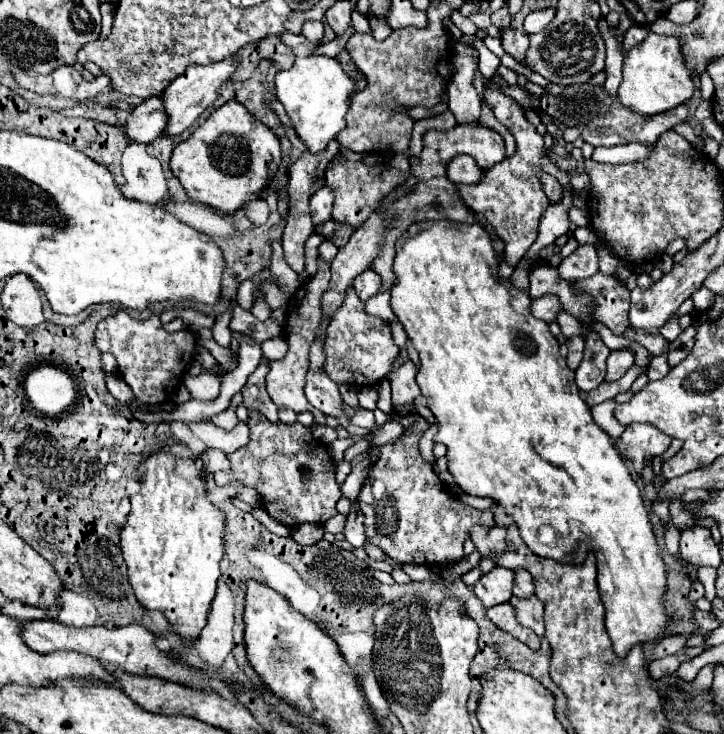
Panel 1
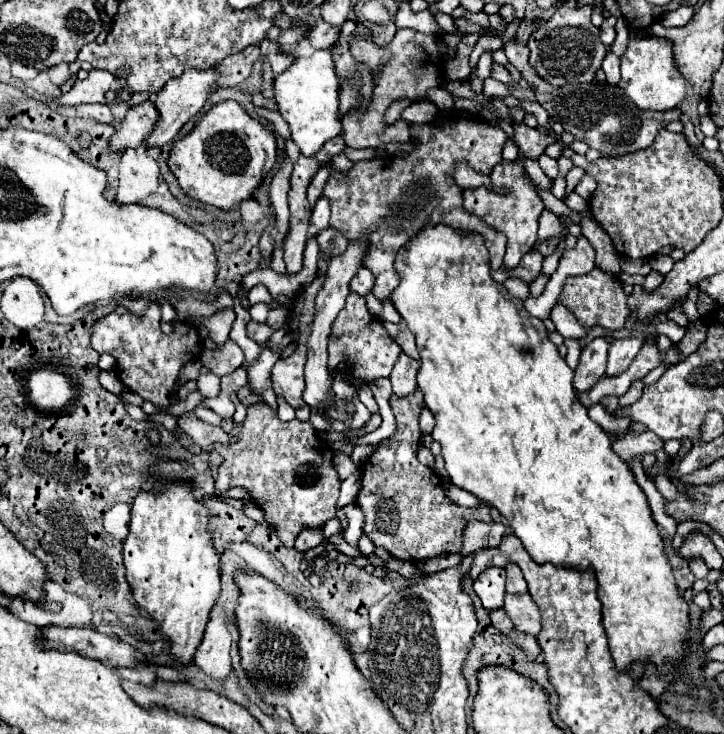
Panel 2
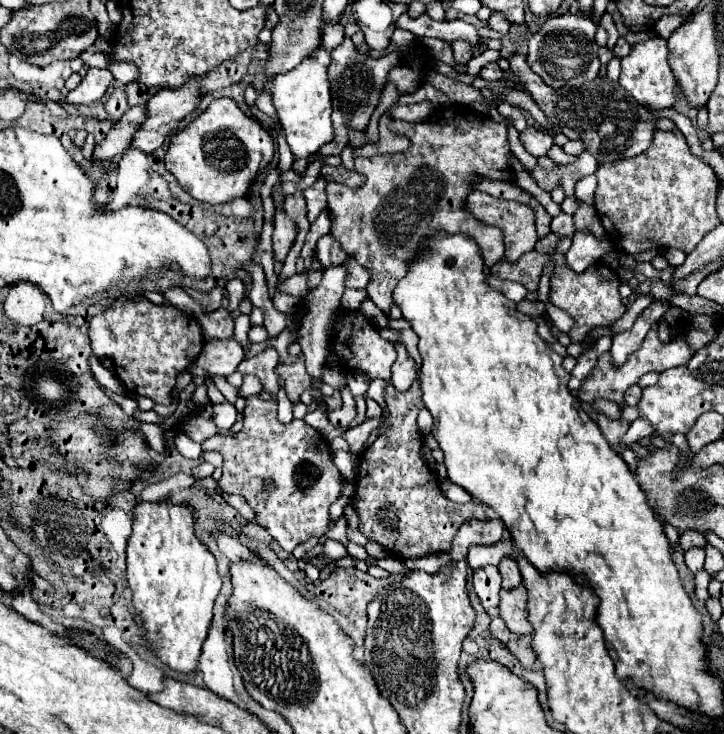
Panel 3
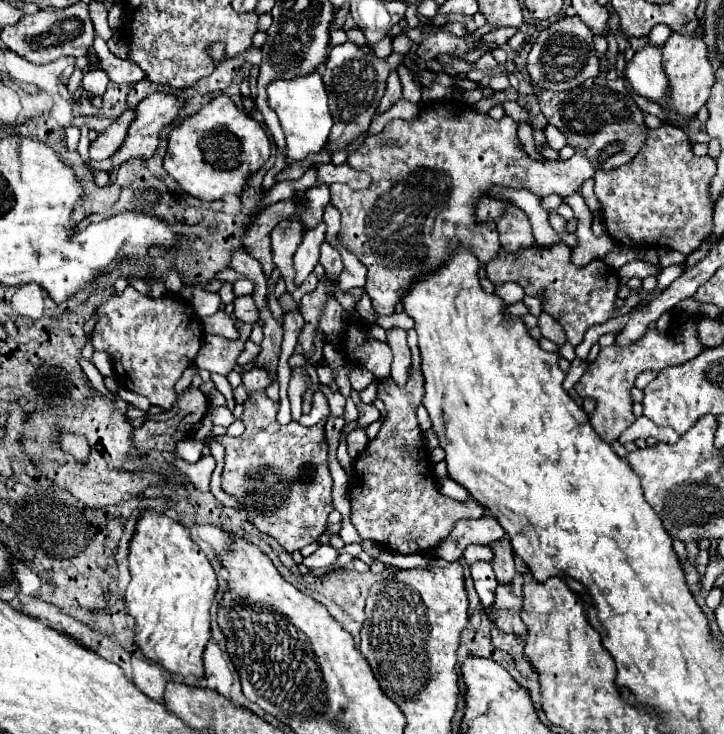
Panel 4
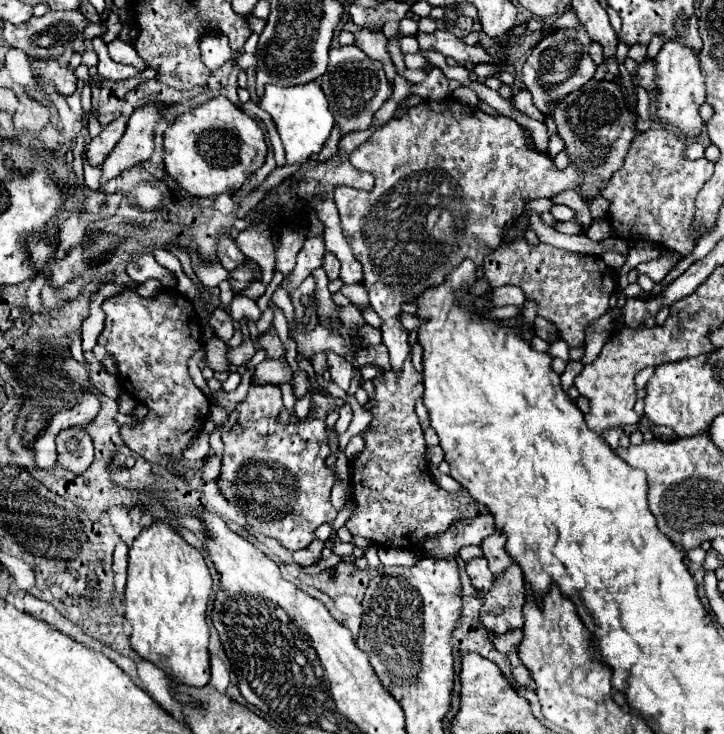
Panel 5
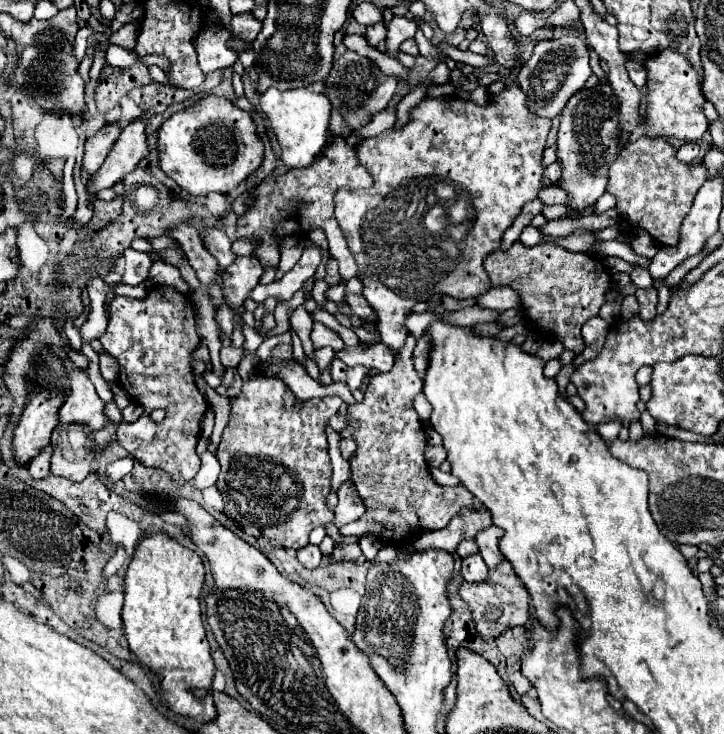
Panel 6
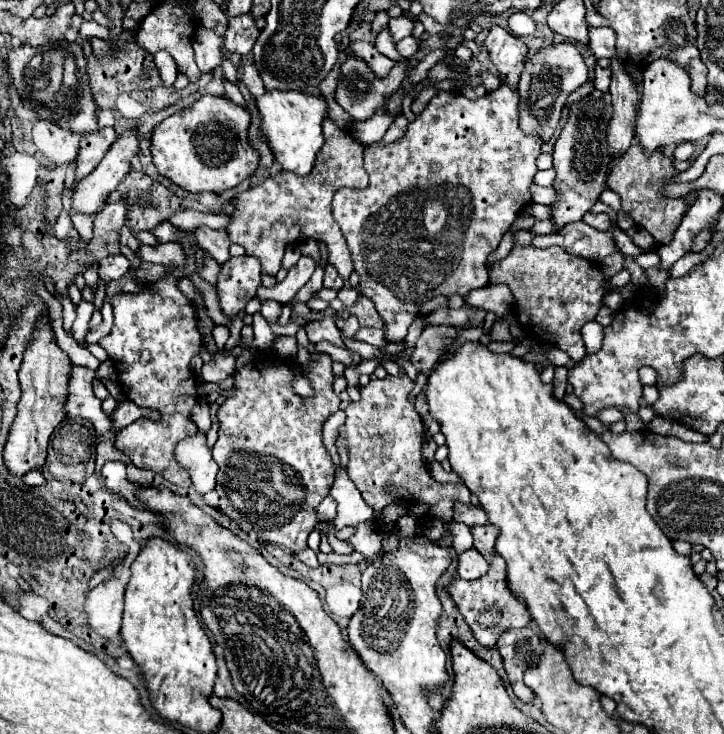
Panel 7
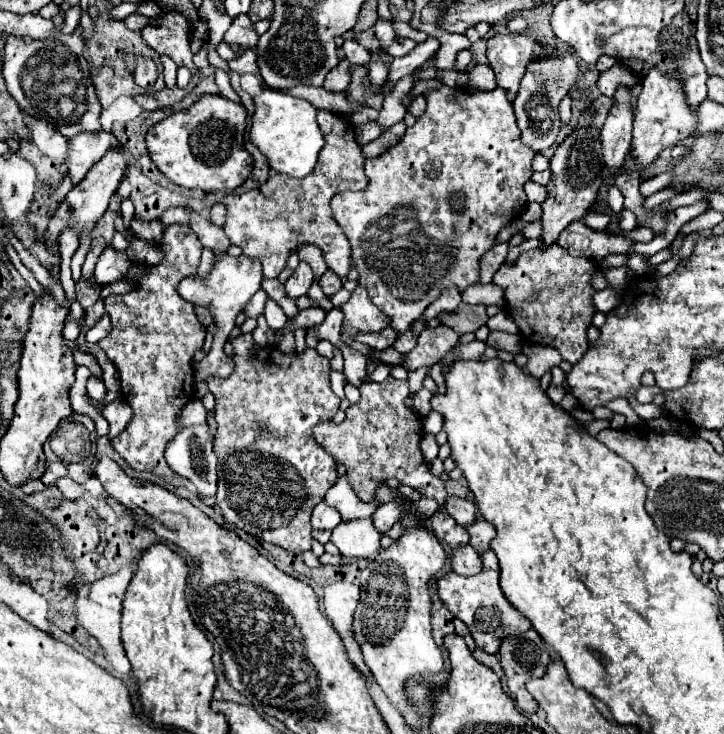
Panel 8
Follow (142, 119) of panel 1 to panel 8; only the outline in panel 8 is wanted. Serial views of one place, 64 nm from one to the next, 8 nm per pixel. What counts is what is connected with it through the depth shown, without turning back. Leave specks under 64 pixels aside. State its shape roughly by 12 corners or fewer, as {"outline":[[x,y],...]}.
{"outline":[[112,132],[74,136],[66,172],[78,184],[116,144]]}

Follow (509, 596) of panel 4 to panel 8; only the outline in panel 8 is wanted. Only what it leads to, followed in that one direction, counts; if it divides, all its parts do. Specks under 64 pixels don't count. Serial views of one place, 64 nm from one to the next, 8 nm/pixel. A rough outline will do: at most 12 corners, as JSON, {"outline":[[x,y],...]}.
{"outline":[[494,552],[476,576],[448,572],[438,596],[488,654],[532,626],[504,598]]}

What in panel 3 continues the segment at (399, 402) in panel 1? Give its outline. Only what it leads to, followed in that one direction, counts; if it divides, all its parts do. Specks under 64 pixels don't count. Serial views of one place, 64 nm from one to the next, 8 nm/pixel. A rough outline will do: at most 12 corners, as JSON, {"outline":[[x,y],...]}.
{"outline":[[396,342],[392,386],[404,392],[416,378],[416,364],[404,344]]}

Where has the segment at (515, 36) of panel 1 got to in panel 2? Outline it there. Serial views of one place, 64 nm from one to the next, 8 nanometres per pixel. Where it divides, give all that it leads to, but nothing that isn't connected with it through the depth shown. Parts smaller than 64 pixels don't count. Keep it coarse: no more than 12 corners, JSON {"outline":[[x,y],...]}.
{"outline":[[504,46],[554,122],[602,156],[652,146],[680,110],[644,112],[608,82],[550,86]]}

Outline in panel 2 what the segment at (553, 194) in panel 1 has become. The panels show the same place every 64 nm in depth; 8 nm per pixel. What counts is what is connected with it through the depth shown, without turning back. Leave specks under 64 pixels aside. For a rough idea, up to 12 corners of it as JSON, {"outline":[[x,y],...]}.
{"outline":[[524,160],[526,174],[544,190],[552,188],[552,180],[542,172],[538,160]]}

